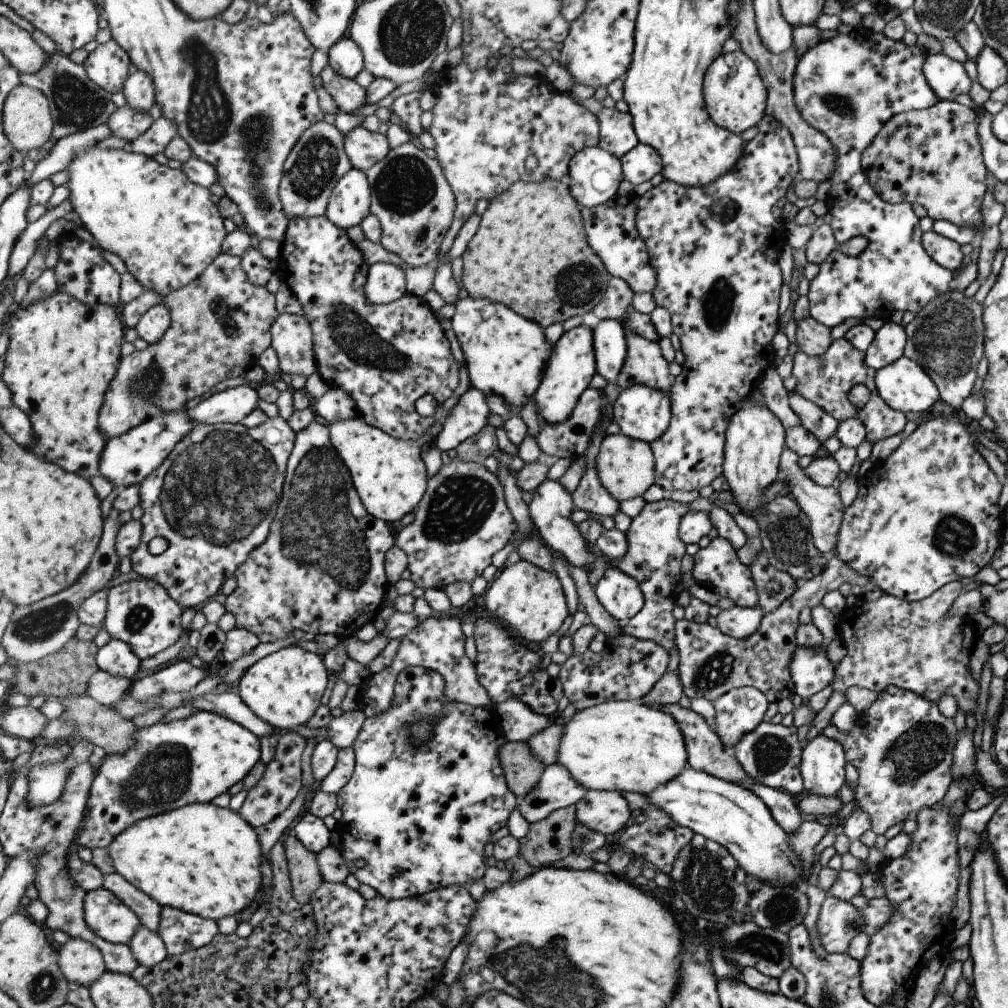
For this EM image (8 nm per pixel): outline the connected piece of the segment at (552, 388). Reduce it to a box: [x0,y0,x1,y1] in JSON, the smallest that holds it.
[534,324,598,425]

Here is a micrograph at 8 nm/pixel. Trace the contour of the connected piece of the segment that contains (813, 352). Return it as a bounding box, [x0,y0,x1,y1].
[795,317,832,357]

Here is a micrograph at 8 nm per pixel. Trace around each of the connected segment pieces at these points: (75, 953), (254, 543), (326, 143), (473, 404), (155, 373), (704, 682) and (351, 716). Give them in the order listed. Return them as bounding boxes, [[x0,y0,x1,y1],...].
[[59,938,107,988],[130,417,297,610],[280,121,354,217],[434,386,491,451],[99,252,279,440],[674,556,867,703],[327,710,368,749]]

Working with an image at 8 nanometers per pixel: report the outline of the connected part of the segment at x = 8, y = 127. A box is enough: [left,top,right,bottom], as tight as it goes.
[4,84,53,154]

